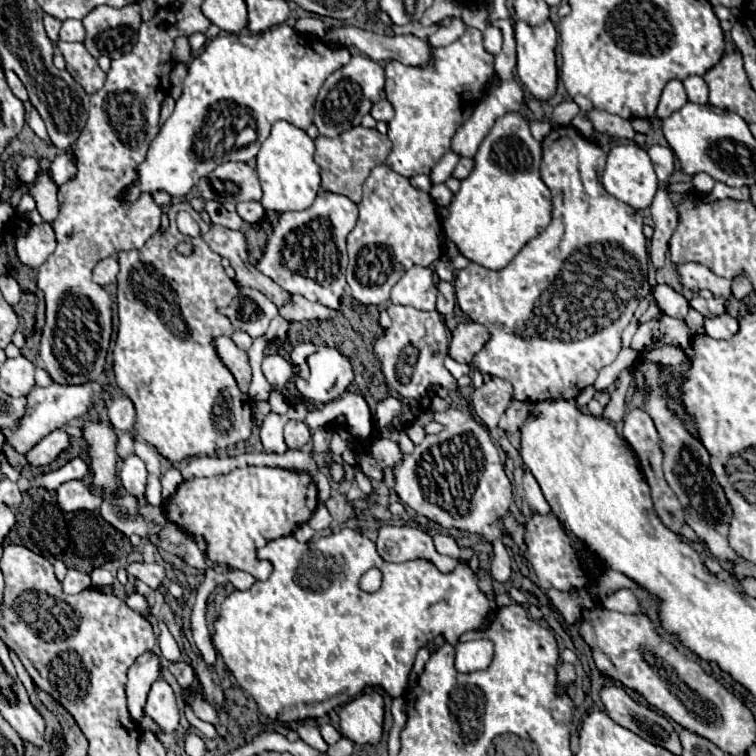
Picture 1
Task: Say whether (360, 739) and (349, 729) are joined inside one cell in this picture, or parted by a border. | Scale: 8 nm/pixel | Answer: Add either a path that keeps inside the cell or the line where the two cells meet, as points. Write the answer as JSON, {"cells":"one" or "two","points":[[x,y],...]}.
{"cells":"one","points":[[355,735]]}

